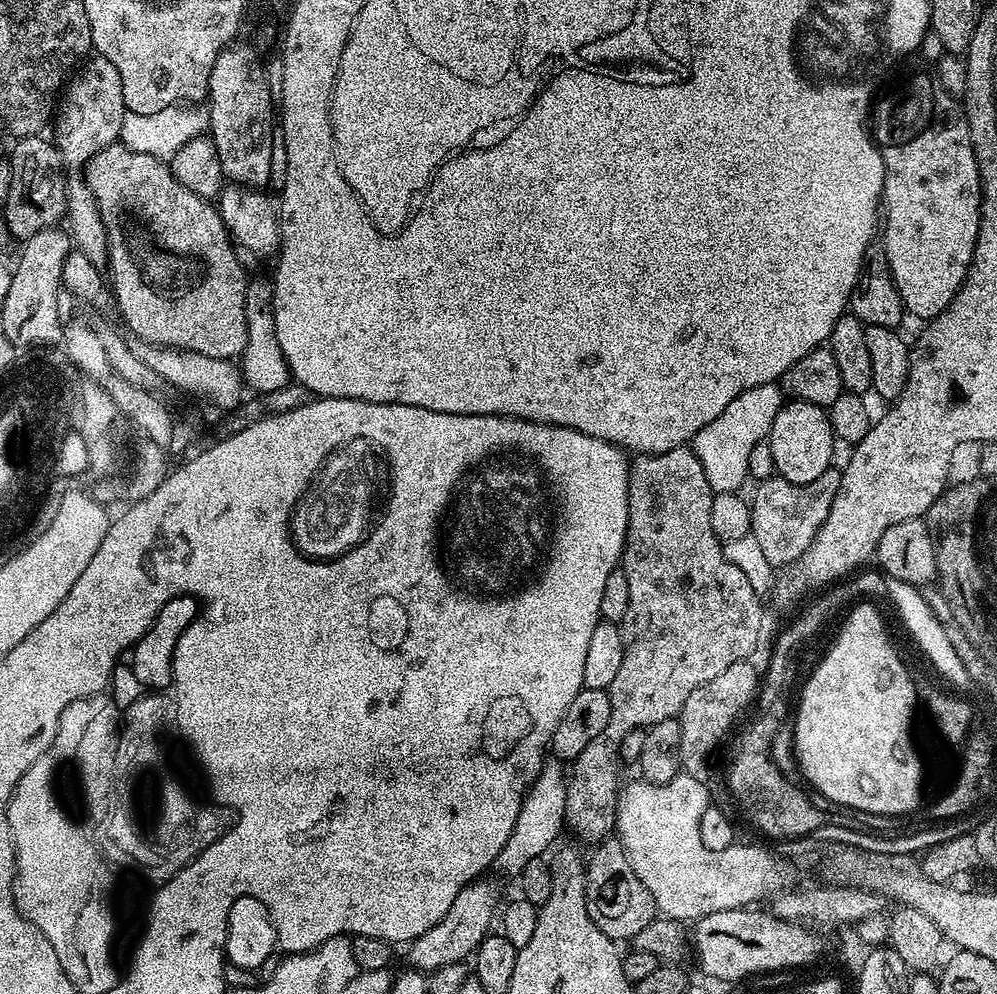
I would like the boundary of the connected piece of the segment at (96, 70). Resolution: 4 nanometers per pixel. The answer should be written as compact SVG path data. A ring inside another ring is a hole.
M94 56L85 61L69 79L54 120L54 143L64 160L65 169L71 173L65 181L67 206L64 226L73 247L85 254L100 271L105 271L108 265L108 231L101 219L97 200L93 192L87 188L85 177L72 175L72 172L83 171L94 154L119 141L125 111L118 70L108 59Z

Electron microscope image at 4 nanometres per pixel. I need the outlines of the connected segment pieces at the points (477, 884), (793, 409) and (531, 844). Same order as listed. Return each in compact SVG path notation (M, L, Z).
M481 878L466 885L458 898L454 898L454 906L450 906L446 918L442 918L442 922L407 945L408 960L412 963L409 965L413 969L428 974L447 964L467 961L475 953L476 947L493 931L494 921L502 904L499 890L486 881L487 879Z
M788 400L778 410L778 418L774 418L774 426L766 443L774 453L775 475L779 479L795 484L809 484L818 478L818 474L833 467L832 447L837 446L838 440L833 435L825 409L810 402Z
M560 762L545 763L543 771L540 772L535 783L532 784L531 791L529 791L527 796L524 797L524 805L518 814L518 822L514 826L514 830L510 834L506 846L500 851L498 868L501 868L504 872L518 874L526 866L526 862L534 862L545 855L544 851L546 851L547 848L559 838L560 831L565 831L564 807L566 806L567 789L565 765Z

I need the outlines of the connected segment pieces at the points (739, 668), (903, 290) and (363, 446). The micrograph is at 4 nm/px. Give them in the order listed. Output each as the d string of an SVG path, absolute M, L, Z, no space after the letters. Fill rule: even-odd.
M739 660L734 666L726 666L718 678L710 678L706 686L698 686L682 706L680 721L680 767L696 780L711 781L712 755L724 740L728 731L737 727L736 719L749 711L758 695L758 672L752 662Z
M943 92L936 103L936 124L932 132L924 132L920 140L908 144L908 148L887 148L882 152L884 158L884 195L882 197L882 243L884 253L890 266L890 274L898 286L898 294L904 303L905 313L921 316L921 321L927 322L935 318L939 312L944 312L946 306L954 298L954 294L964 285L964 279L968 268L972 265L972 255L976 252L976 239L978 238L978 226L980 225L980 175L978 174L978 162L974 158L974 146L970 146L970 134L964 121L964 113L957 97Z
M351 440L336 449L327 460L318 475L303 489L297 499L290 517L290 535L299 551L309 558L335 558L344 555L350 548L355 548L365 535L368 524L368 499L372 492L368 489L368 472L364 463L368 460L370 445L367 440Z

